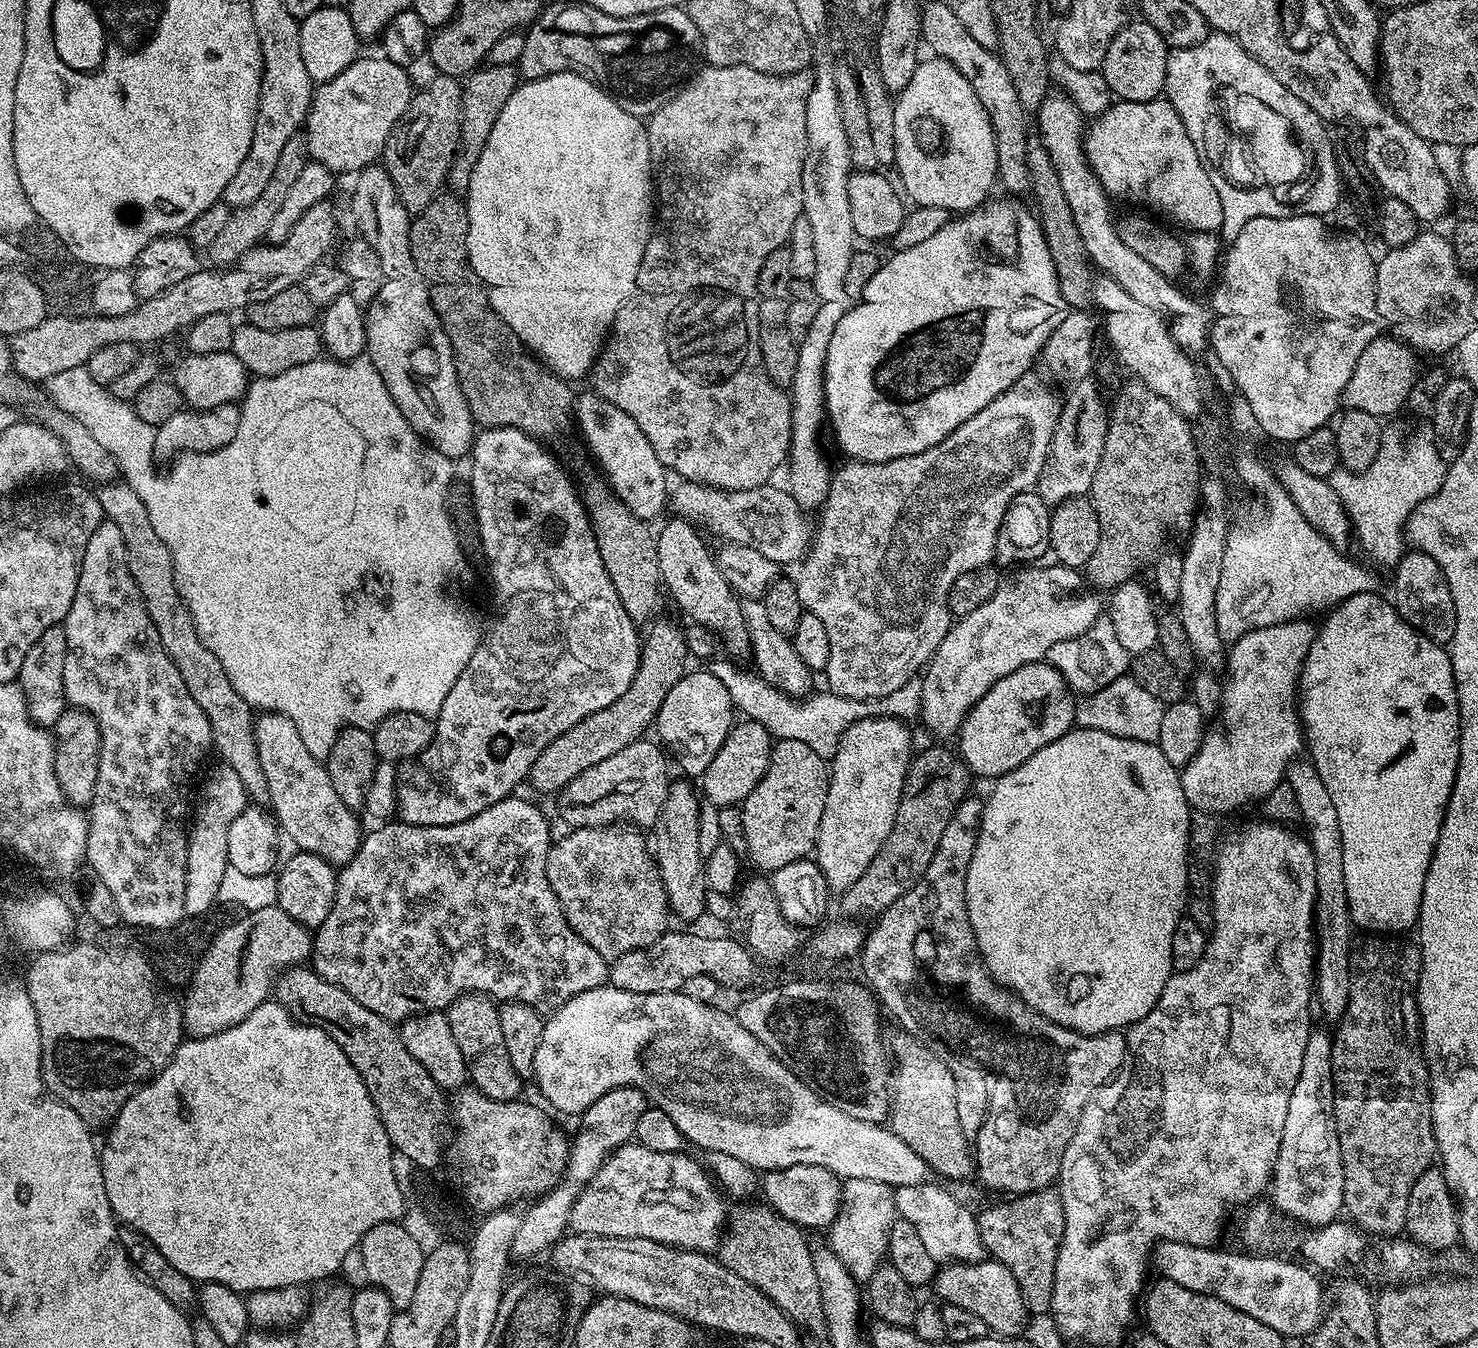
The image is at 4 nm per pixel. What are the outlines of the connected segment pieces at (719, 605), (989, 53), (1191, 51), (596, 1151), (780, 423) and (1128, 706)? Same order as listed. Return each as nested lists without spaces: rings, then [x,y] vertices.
[[[672,518],[661,532],[655,533],[658,550],[658,570],[663,587],[672,600],[689,616],[693,625],[700,625],[725,648],[727,655],[747,657],[752,646],[750,634],[740,609],[741,597],[729,586],[722,570],[716,564],[713,549],[704,545],[705,537],[687,520]]]
[[[924,4],[920,13],[920,35],[923,43],[933,48],[935,55],[942,60],[948,60],[974,86],[978,100],[990,118],[990,126],[994,130],[994,146],[998,154],[998,180],[1012,192],[1027,193],[1031,189],[1029,167],[1026,166],[1029,113],[1018,98],[1018,90],[1014,90],[1014,82],[1010,82],[1010,74],[1004,61],[993,49],[978,46],[974,37],[962,26],[955,7],[949,4]]]
[[[1213,31],[1206,39],[1194,46],[1173,48],[1169,51],[1163,95],[1168,103],[1174,106],[1175,111],[1186,110],[1186,108],[1204,110],[1204,102],[1208,95],[1212,94],[1212,84],[1220,84],[1220,80],[1224,80],[1224,84],[1236,84],[1236,88],[1244,88],[1244,92],[1256,92],[1261,102],[1268,100],[1266,106],[1269,106],[1272,104],[1272,80],[1268,80],[1268,73],[1270,70],[1266,70],[1266,66],[1259,64],[1238,41],[1221,32]]]
[[[615,1088],[602,1094],[598,1102],[594,1102],[583,1112],[579,1117],[580,1129],[577,1130],[576,1137],[573,1135],[570,1140],[568,1166],[564,1170],[563,1179],[551,1192],[539,1197],[531,1205],[533,1208],[528,1213],[520,1216],[520,1225],[512,1242],[513,1257],[536,1256],[544,1251],[547,1253],[559,1240],[564,1239],[570,1228],[572,1207],[580,1193],[584,1191],[584,1185],[596,1176],[598,1170],[617,1148],[621,1148],[635,1137],[638,1118],[642,1118],[648,1107],[650,1101],[642,1090]]]
[[[704,66],[685,83],[680,91],[675,92],[657,112],[653,112],[646,120],[650,158],[652,159],[654,169],[654,192],[658,197],[659,230],[653,231],[652,237],[648,240],[648,245],[646,246],[644,257],[638,270],[636,290],[625,300],[624,305],[618,310],[618,314],[614,318],[612,327],[604,341],[604,347],[600,349],[600,355],[596,357],[596,363],[592,366],[590,381],[592,380],[593,386],[596,387],[593,388],[595,395],[606,398],[606,402],[614,402],[614,406],[618,406],[618,410],[626,410],[626,414],[630,414],[630,418],[634,418],[634,422],[638,422],[638,430],[642,430],[642,434],[646,434],[646,438],[650,438],[650,446],[654,446],[654,454],[658,454],[658,462],[662,462],[669,473],[675,474],[677,472],[680,475],[679,479],[684,482],[706,484],[711,488],[727,488],[731,492],[734,490],[760,488],[773,479],[771,476],[779,468],[781,471],[782,465],[788,458],[788,448],[792,444],[792,398],[785,389],[779,388],[772,381],[770,374],[766,374],[766,366],[762,362],[762,350],[758,346],[758,306],[756,305],[758,297],[756,295],[756,287],[758,286],[758,274],[762,270],[762,262],[766,262],[766,258],[770,254],[774,254],[774,250],[787,245],[788,236],[794,230],[794,222],[799,216],[804,214],[804,207],[802,206],[802,166],[806,158],[806,150],[808,149],[806,102],[810,98],[810,90],[814,89],[816,77],[817,73],[815,71],[812,72],[812,70],[795,72],[794,74],[786,74],[785,76],[775,76],[774,74],[766,74],[762,70],[754,70],[750,66],[722,66],[721,68]]]
[[[1125,674],[1110,682],[1110,686],[1102,686],[1102,690],[1087,693],[1083,698],[1077,699],[1074,724],[1077,728],[1106,730],[1106,734],[1114,734],[1118,738],[1155,744],[1161,733],[1165,707],[1161,700],[1154,698],[1154,694],[1142,690],[1132,675]]]

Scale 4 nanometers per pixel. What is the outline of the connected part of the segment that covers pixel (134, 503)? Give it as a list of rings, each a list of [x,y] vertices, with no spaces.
[[[113,482],[99,489],[100,505],[105,517],[112,520],[118,530],[122,530],[122,540],[126,542],[126,562],[130,566],[130,574],[136,579],[138,590],[154,628],[158,630],[158,638],[166,650],[166,654],[178,666],[178,674],[182,674],[182,682],[186,682],[186,690],[190,690],[190,698],[202,706],[202,714],[210,722],[212,742],[215,751],[220,751],[220,760],[231,766],[238,778],[242,778],[244,789],[257,805],[269,803],[268,783],[262,770],[256,745],[256,725],[252,705],[234,690],[234,682],[226,678],[226,670],[222,670],[222,662],[210,654],[210,650],[198,638],[198,630],[192,621],[190,610],[182,598],[174,578],[174,562],[170,558],[170,550],[166,550],[166,542],[158,538],[150,514],[146,514],[146,506],[129,484]]]

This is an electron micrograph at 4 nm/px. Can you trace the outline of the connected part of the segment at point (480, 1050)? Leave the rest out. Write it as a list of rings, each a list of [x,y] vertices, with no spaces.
[[[465,994],[446,1009],[446,1015],[450,1022],[450,1031],[454,1033],[454,1042],[458,1042],[458,1050],[462,1050],[471,1087],[486,1094],[486,1098],[494,1098],[498,1102],[521,1099],[522,1078],[518,1070],[514,1070],[510,1054],[506,1054],[497,1001],[484,994]]]

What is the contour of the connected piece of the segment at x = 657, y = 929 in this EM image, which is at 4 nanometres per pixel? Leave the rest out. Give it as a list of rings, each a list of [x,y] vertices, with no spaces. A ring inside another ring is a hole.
[[[605,826],[602,828],[574,828],[567,834],[553,843],[552,849],[548,852],[548,861],[546,862],[546,878],[550,878],[550,886],[554,890],[554,894],[558,898],[558,902],[564,907],[564,917],[566,922],[576,931],[582,939],[590,946],[594,946],[594,950],[598,950],[598,954],[602,954],[602,958],[611,961],[613,958],[626,954],[635,948],[648,948],[654,941],[665,932],[669,931],[670,909],[668,906],[668,895],[664,889],[664,883],[660,877],[660,867],[656,864],[655,855],[650,851],[650,844],[639,836],[639,831],[633,830],[628,826]]]

